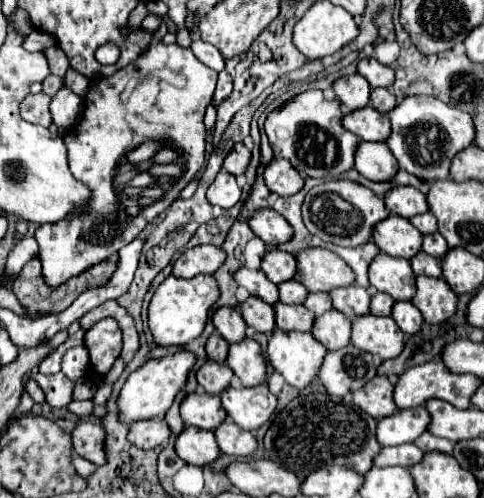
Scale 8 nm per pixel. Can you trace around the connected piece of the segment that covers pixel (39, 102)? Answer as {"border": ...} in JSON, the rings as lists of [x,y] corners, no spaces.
{"border":[[[35,93],[35,95],[27,95],[21,103],[21,117],[29,123],[37,123],[43,127],[51,125],[51,111],[49,111],[49,103],[51,99],[47,99],[47,95],[43,93]]]}

